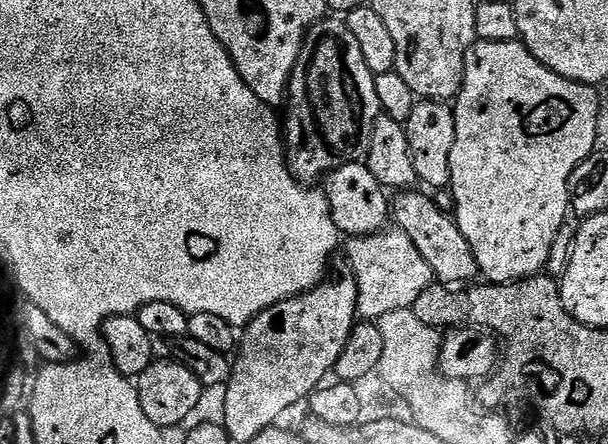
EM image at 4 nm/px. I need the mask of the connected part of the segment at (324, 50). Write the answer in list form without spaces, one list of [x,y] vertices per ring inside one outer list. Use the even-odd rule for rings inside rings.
[[[326,16],[307,32],[299,60],[289,78],[289,93],[283,106],[285,161],[289,163],[289,171],[294,178],[302,184],[320,183],[332,170],[352,162],[361,162],[369,153],[371,128],[382,114],[379,92],[375,92],[375,75],[371,68],[367,68],[348,21],[341,19],[340,22],[337,18],[340,17]]]

